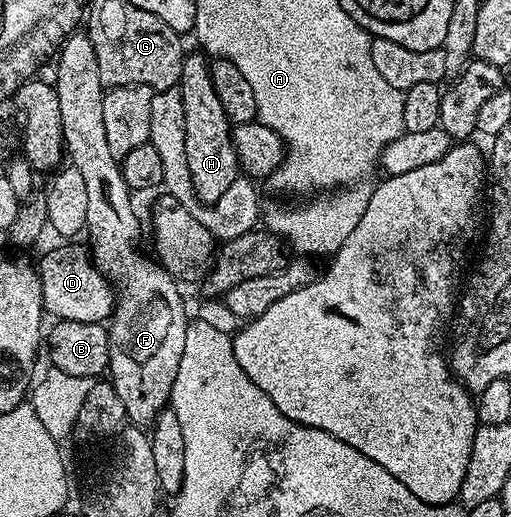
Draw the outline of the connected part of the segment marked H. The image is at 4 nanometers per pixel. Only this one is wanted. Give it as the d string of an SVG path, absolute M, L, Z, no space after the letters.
M198 53L184 57L178 87L181 100L185 100L185 160L189 164L189 180L193 180L199 201L210 204L225 196L229 184L240 181L241 171L231 139L233 123L225 116L225 108L221 108L211 79L211 62L206 53Z

